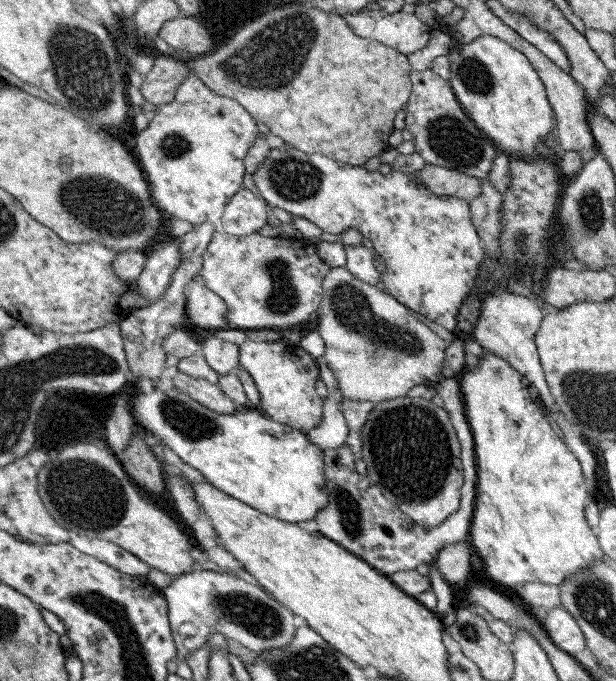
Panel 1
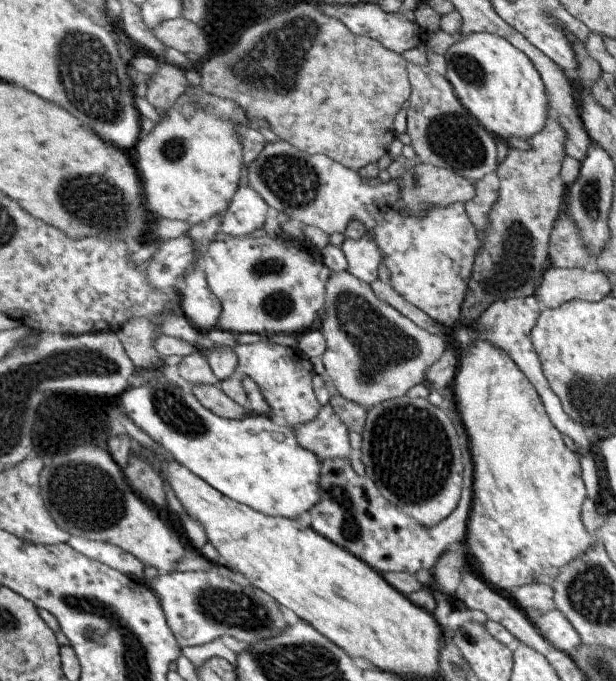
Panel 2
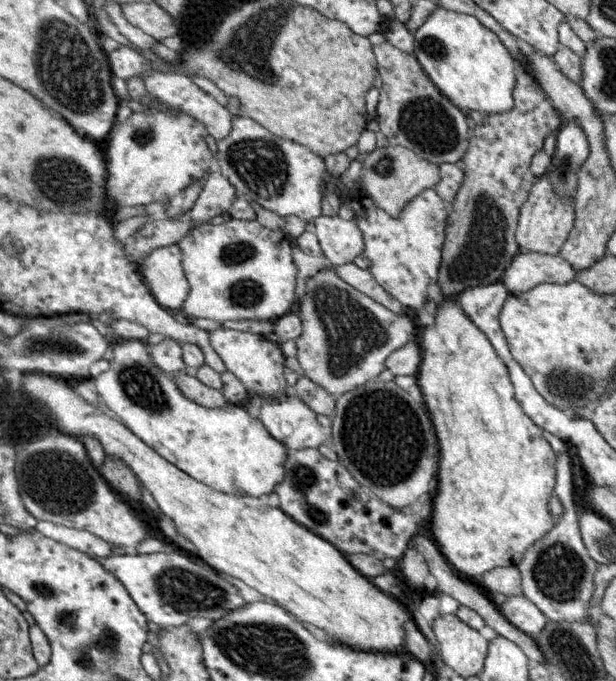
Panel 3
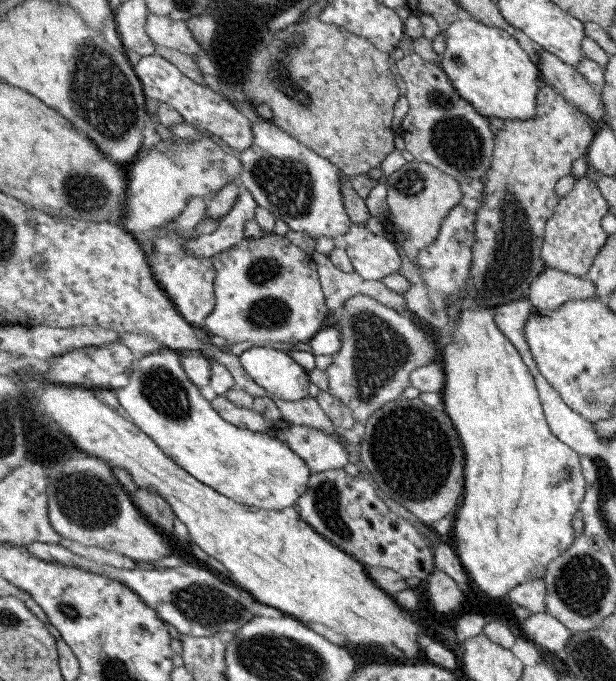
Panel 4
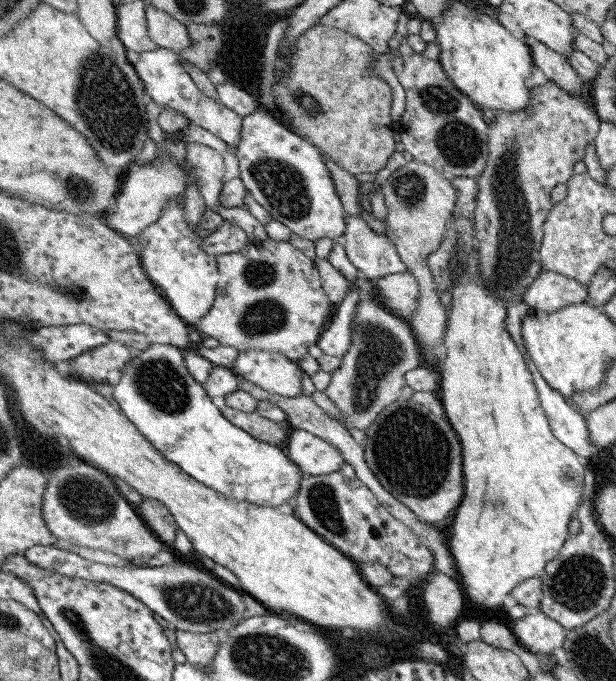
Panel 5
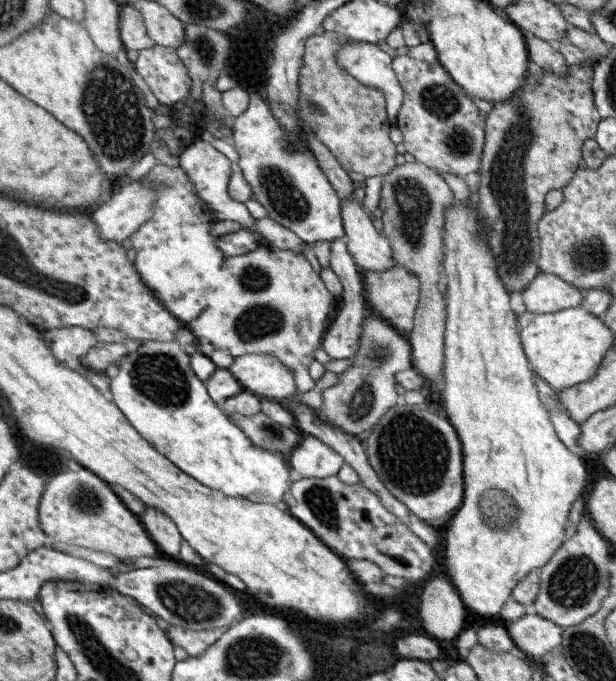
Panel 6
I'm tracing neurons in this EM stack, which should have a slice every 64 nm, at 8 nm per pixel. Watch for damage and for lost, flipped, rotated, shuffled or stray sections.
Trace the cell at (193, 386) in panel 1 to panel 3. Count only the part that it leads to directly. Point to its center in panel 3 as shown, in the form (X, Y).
(193, 388)

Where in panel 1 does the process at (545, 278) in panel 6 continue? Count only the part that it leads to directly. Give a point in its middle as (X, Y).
(564, 288)

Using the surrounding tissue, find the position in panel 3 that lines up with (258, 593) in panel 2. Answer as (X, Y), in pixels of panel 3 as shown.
(229, 577)

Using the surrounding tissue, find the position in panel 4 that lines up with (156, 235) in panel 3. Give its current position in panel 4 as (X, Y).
(184, 251)

